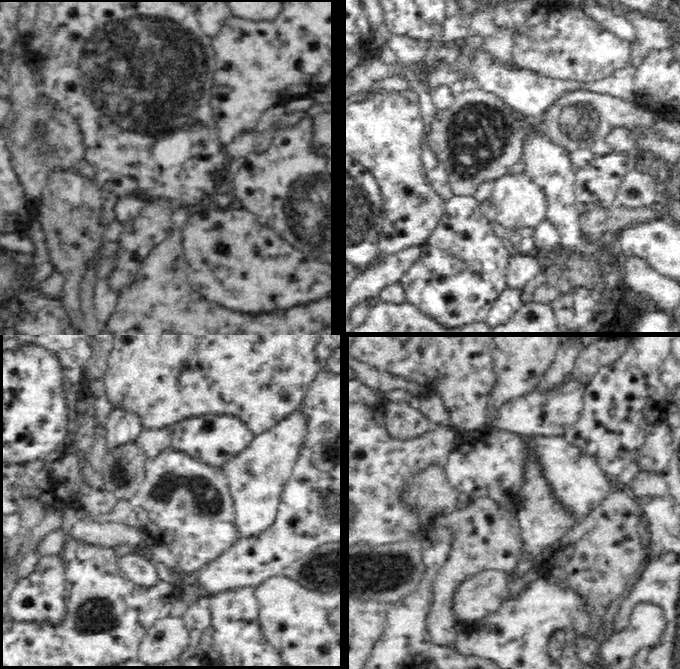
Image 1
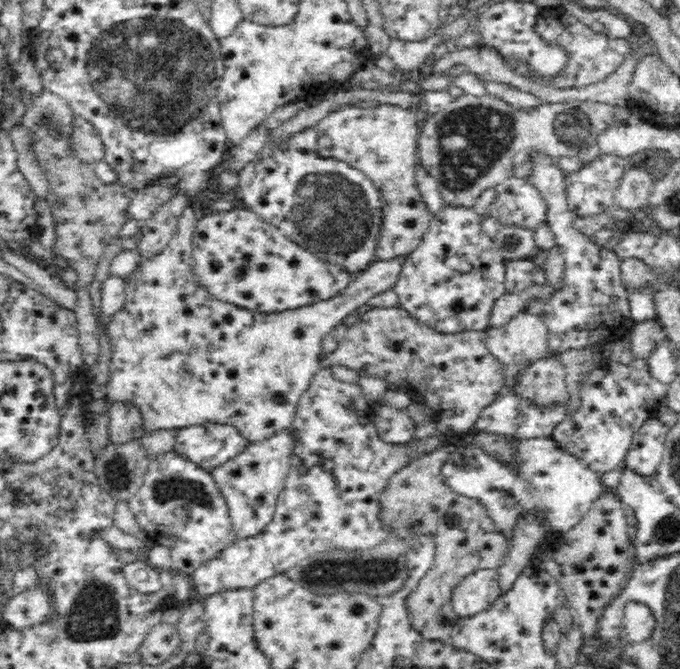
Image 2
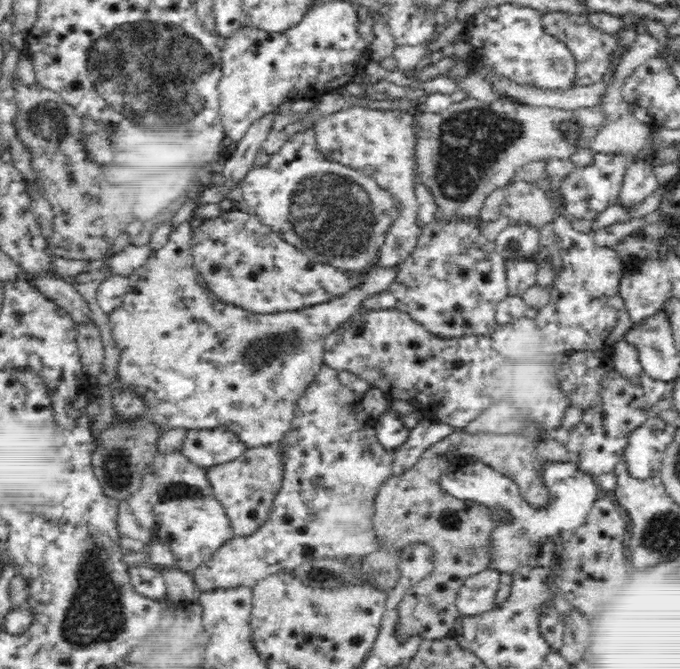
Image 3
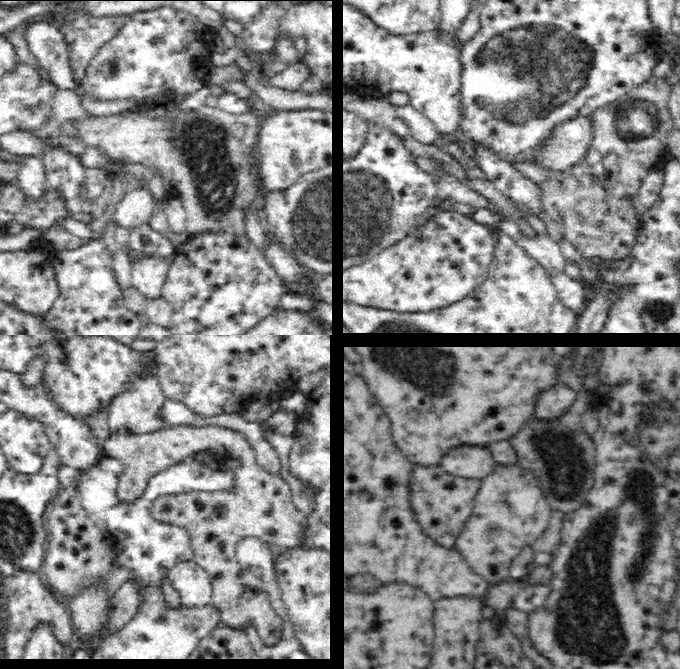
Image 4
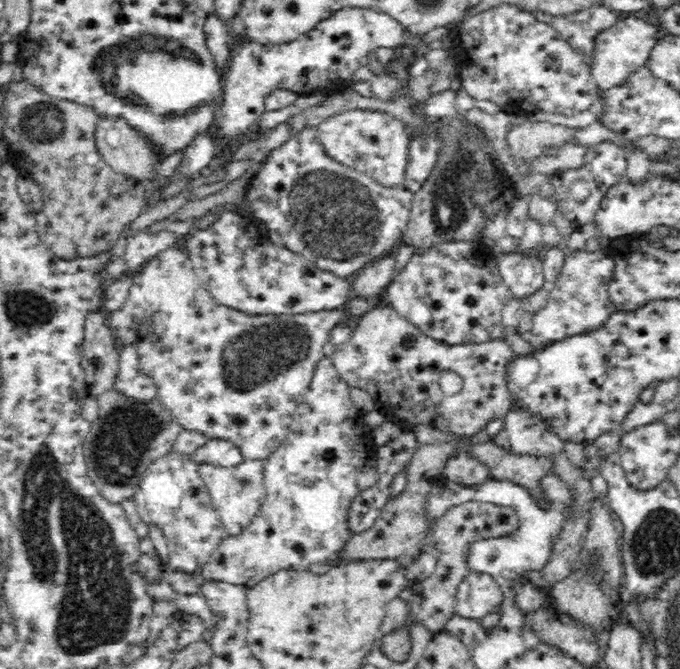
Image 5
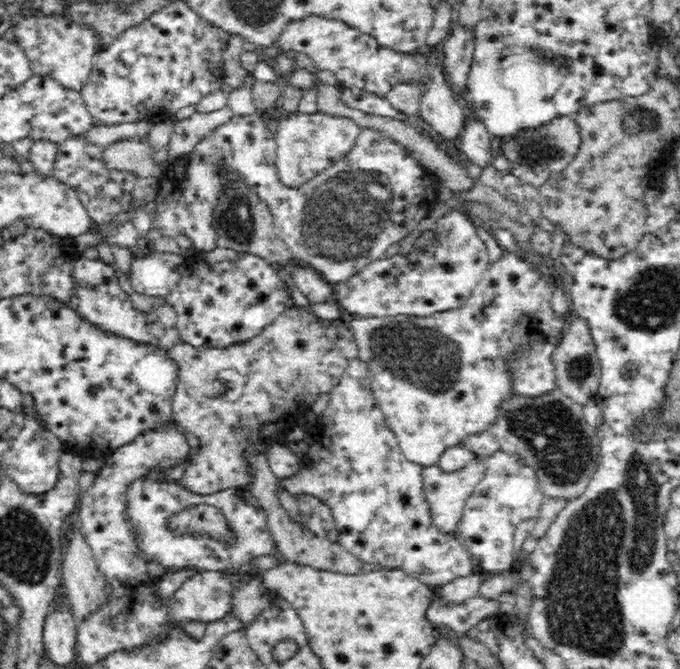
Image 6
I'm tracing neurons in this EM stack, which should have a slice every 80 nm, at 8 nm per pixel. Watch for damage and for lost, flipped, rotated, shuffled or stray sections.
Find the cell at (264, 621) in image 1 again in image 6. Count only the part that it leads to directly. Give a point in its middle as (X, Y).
(370, 630)

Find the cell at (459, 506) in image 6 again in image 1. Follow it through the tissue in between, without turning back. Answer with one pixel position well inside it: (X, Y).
(256, 478)

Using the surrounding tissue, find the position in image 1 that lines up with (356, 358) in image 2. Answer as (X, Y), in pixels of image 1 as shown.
(365, 360)

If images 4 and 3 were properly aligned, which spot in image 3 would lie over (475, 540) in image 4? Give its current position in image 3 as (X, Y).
(207, 528)

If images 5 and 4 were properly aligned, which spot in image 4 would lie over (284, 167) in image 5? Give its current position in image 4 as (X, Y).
(397, 165)

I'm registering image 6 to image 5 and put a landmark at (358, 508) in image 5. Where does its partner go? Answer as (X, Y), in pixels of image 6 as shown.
(321, 508)

